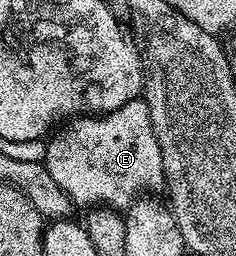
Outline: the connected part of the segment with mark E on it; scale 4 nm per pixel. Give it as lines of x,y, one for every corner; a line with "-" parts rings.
144,98
127,101
106,115
74,117
58,126
47,142
43,156
47,173
78,208
128,209
142,193
157,193
153,191
165,187
163,153

